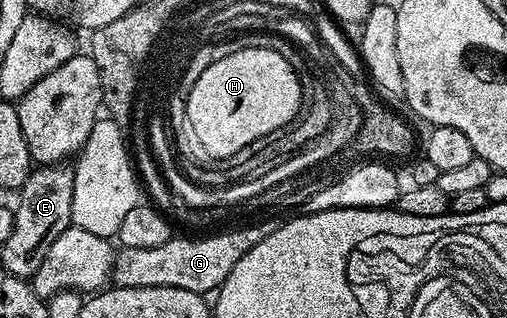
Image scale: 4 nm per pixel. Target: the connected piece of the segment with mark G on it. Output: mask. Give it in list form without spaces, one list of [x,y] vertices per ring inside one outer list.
[[[267,221],[260,222],[255,227],[239,227],[236,231],[223,231],[220,235],[207,235],[204,239],[179,239],[173,237],[165,241],[165,245],[157,245],[154,249],[129,249],[122,248],[115,257],[115,269],[113,272],[113,283],[117,287],[172,287],[173,289],[189,289],[193,293],[206,296],[210,293],[218,292],[219,287],[233,273],[233,265],[253,249],[273,230],[272,224]]]

